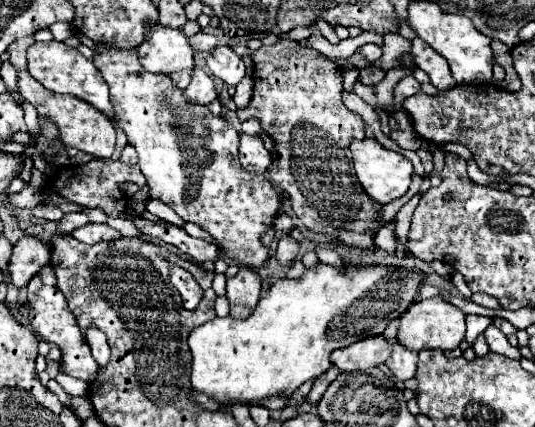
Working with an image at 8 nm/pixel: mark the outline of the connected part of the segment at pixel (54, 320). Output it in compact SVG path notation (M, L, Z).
M35 274L31 278L31 282L27 284L27 300L29 300L29 322L33 326L33 330L47 342L53 342L59 346L61 350L61 360L59 360L59 366L61 366L61 372L73 376L73 378L79 378L79 380L85 380L85 382L91 382L95 380L95 372L97 372L97 362L91 354L91 348L75 320L75 316L71 314L69 306L67 306L67 300L65 296L55 288L55 286L47 286L41 282L39 274Z

